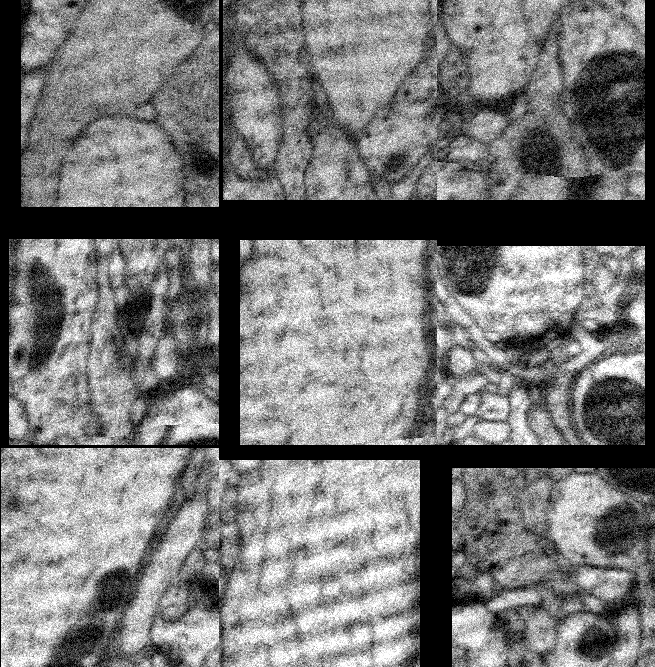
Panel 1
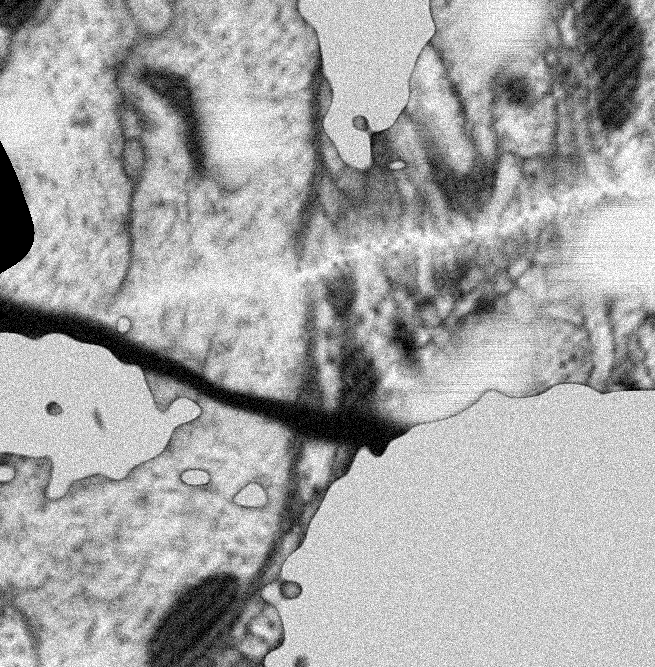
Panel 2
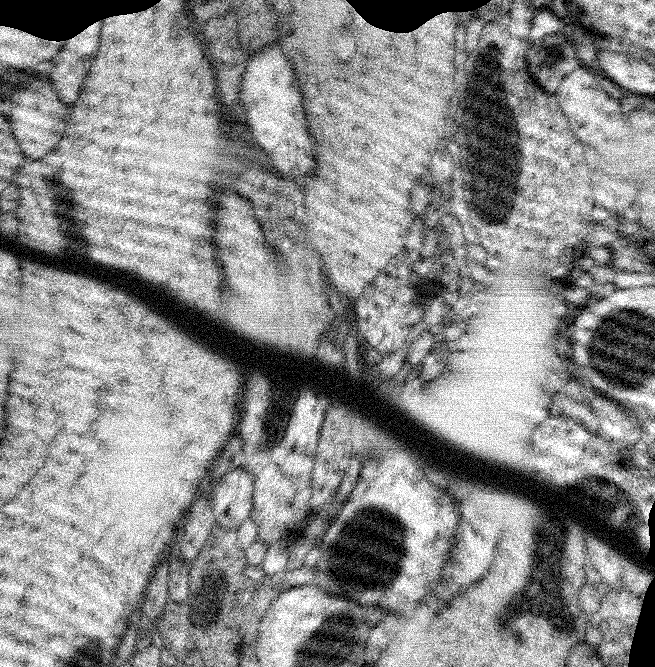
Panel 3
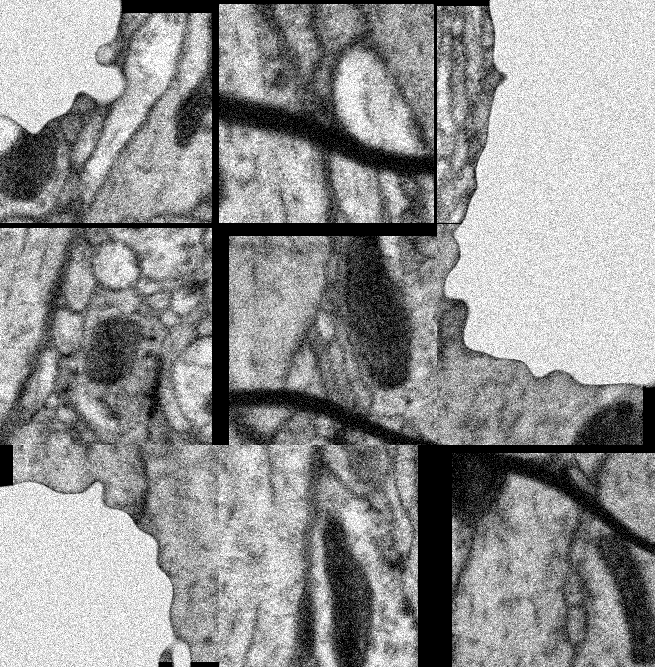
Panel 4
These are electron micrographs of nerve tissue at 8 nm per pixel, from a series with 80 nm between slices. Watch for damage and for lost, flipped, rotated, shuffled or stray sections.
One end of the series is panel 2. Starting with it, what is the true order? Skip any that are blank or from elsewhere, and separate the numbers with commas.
2, 4, 3, 1

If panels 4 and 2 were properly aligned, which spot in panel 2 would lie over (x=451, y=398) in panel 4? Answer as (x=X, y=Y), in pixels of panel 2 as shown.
(x=20, y=550)

